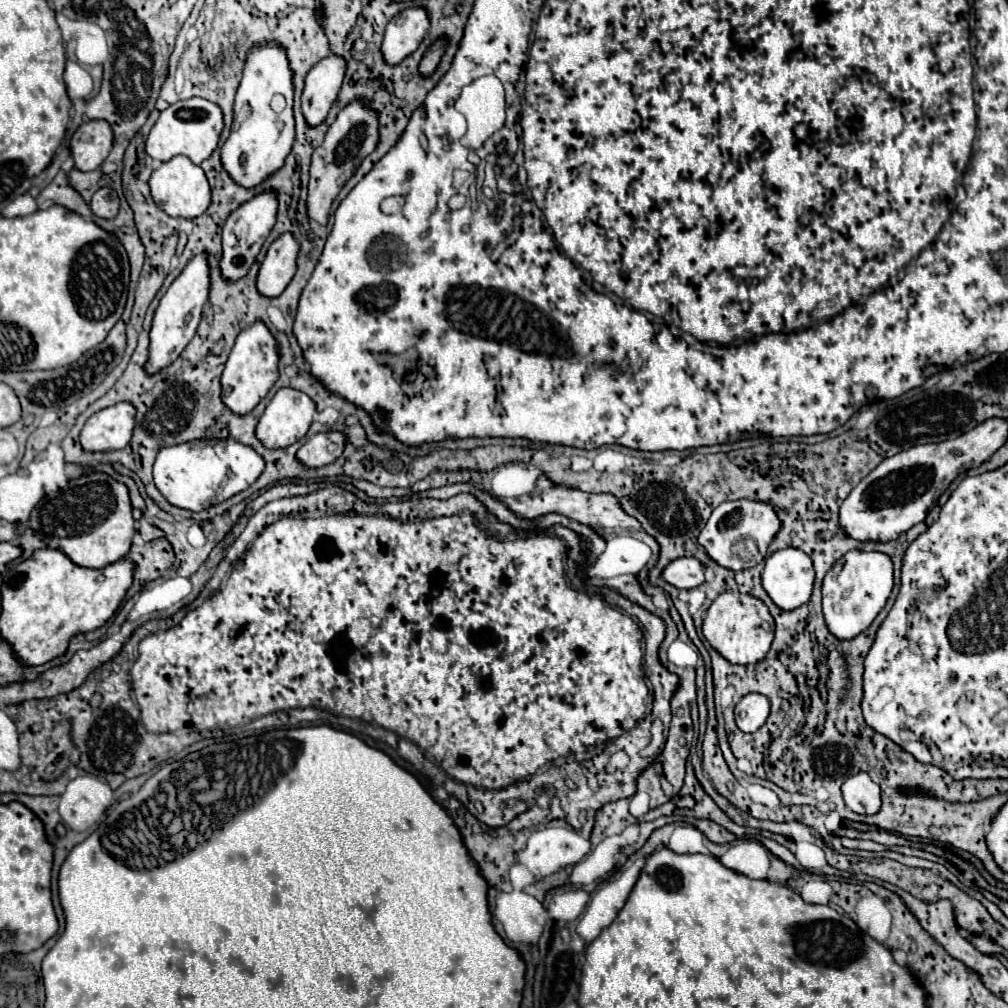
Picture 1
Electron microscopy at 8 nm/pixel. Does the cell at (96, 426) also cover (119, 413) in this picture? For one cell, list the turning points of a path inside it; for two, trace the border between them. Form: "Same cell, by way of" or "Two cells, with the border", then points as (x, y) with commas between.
Same cell, by way of (110, 421)

